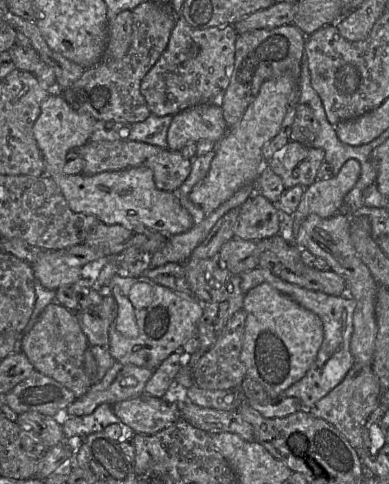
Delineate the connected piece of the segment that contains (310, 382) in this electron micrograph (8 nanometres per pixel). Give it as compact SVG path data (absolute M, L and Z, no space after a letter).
M260 267L242 273L240 277L240 288L244 294L262 283L268 283L302 307L314 312L320 317L323 324L324 337L316 360L302 379L291 385L281 394L283 397L295 397L299 399L302 409L310 409L342 382L355 363L351 353L350 343L353 333L353 314L356 309L356 301L348 295L331 296L323 292L301 288Z

